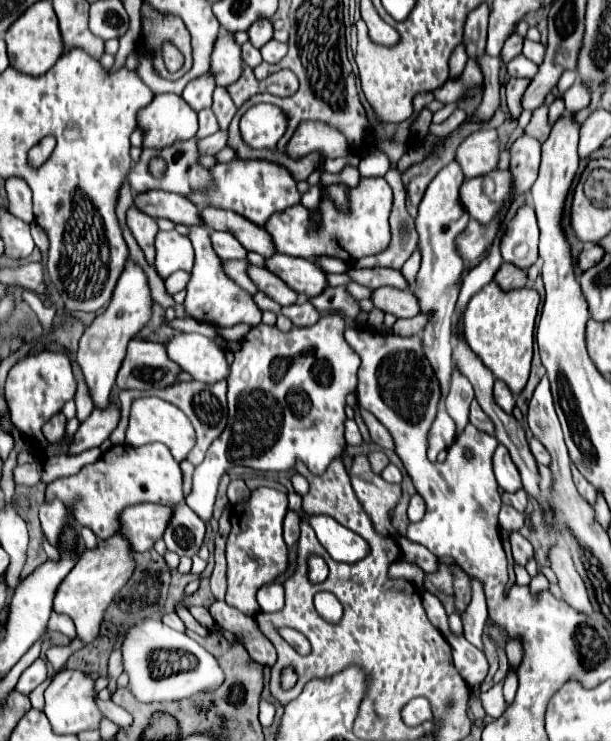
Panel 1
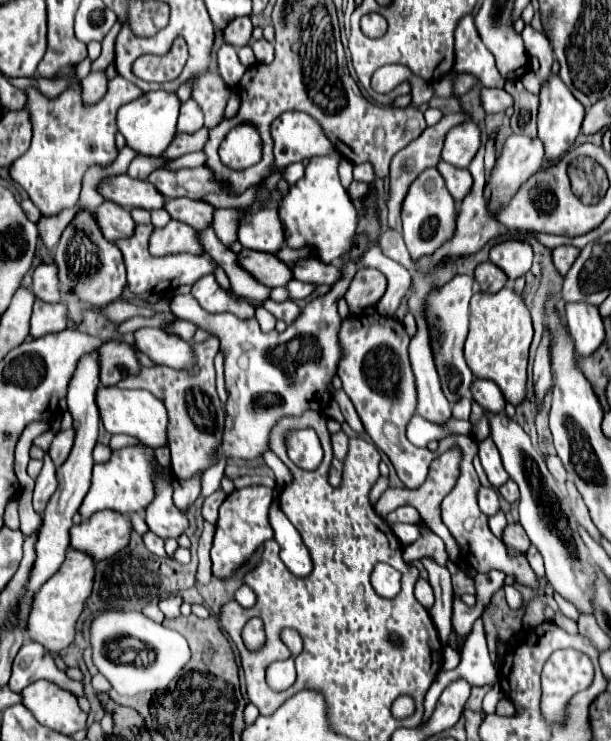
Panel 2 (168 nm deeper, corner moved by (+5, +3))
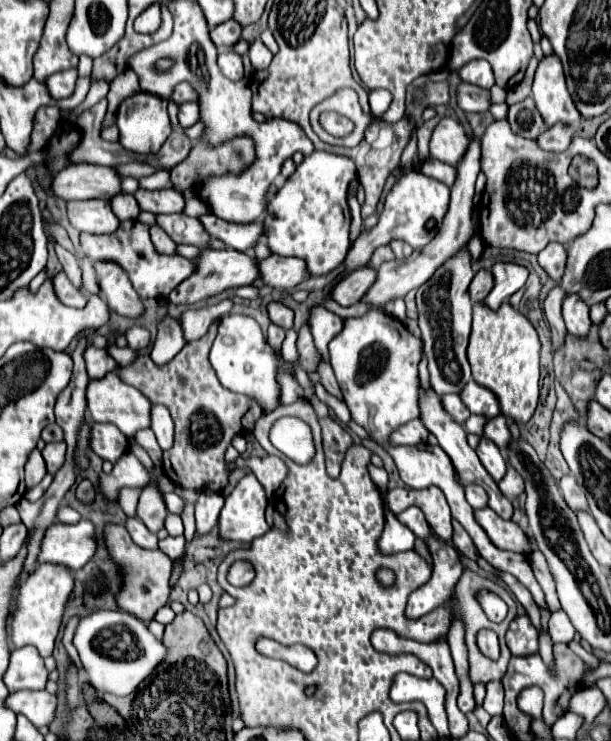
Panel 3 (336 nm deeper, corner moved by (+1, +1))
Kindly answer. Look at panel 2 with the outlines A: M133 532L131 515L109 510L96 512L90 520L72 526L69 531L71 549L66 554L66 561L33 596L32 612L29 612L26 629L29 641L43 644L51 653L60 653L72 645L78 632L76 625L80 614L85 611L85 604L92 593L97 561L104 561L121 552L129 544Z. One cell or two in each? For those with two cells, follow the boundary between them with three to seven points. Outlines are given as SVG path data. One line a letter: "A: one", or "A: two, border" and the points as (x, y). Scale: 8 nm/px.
A: two, border (71, 548), (85, 551), (97, 560)

